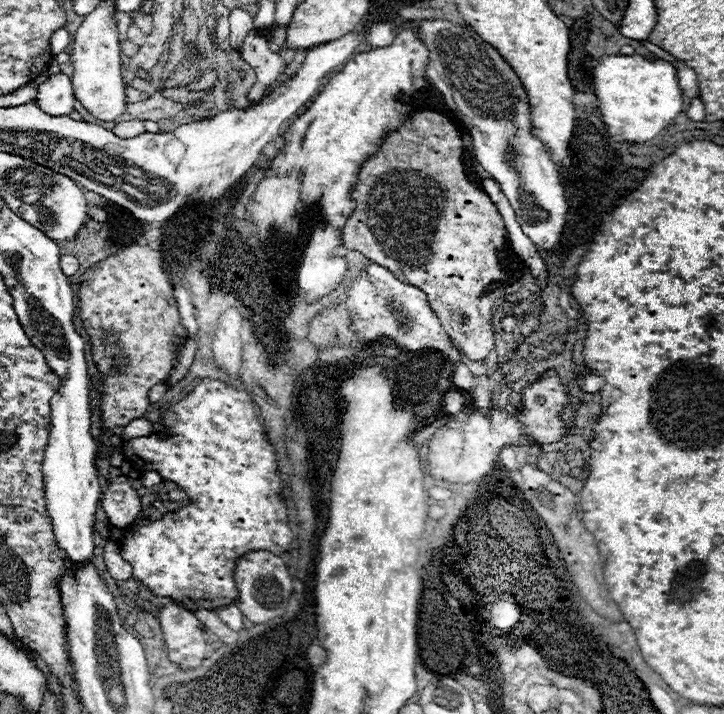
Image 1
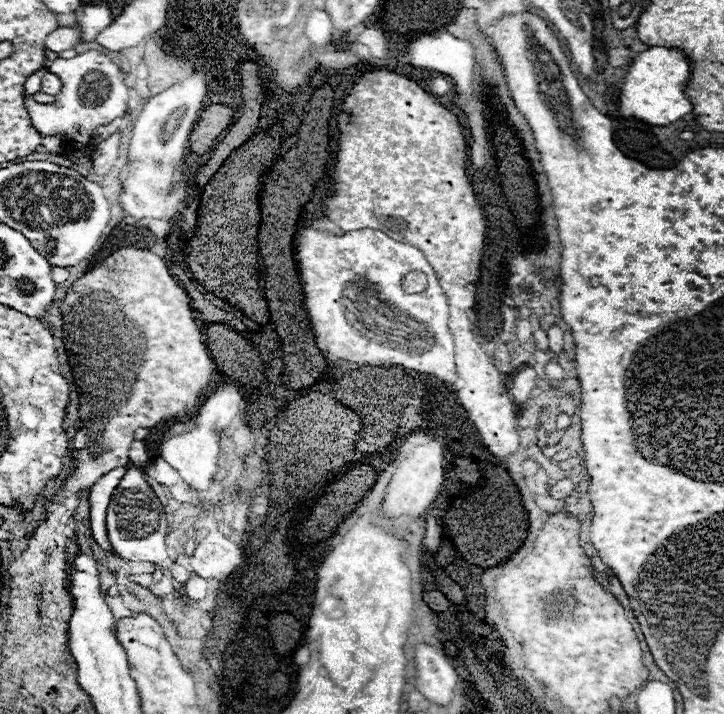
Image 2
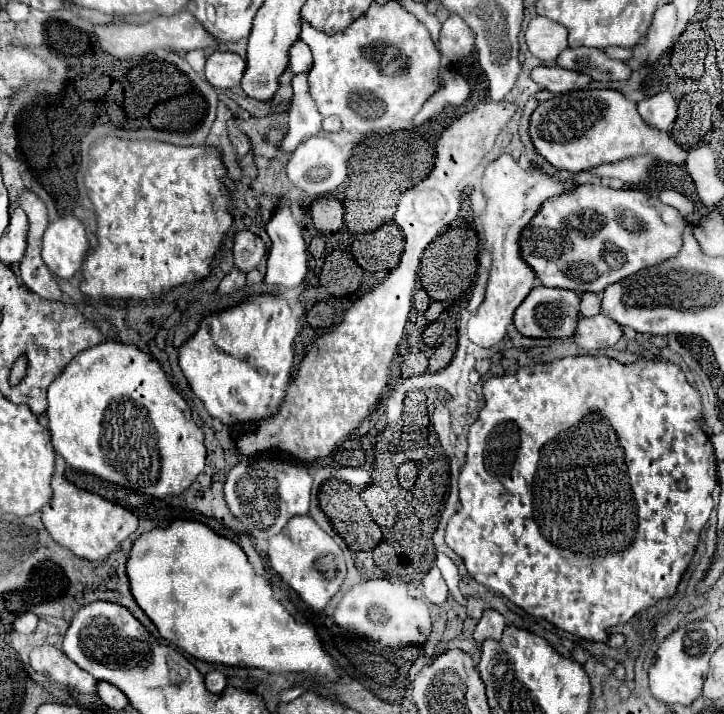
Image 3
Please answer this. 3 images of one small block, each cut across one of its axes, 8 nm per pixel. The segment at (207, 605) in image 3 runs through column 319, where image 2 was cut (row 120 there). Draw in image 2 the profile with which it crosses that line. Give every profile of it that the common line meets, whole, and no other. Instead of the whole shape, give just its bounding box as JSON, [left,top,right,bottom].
[618,46,692,126]

